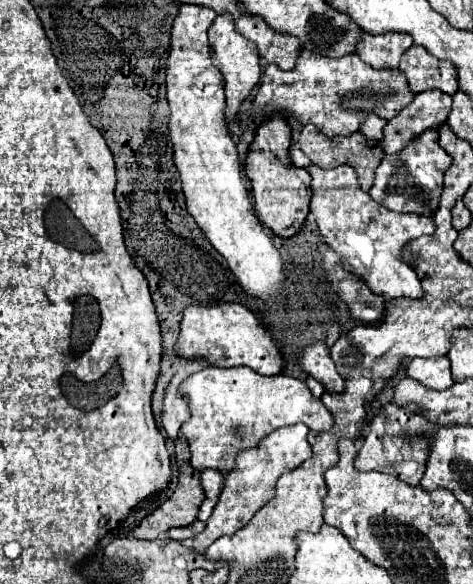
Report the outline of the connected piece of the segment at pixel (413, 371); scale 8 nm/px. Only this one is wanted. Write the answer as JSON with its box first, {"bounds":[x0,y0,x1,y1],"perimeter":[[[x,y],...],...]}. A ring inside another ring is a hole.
{"bounds":[407,358,453,390],"perimeter":[[[411,358],[407,364],[407,376],[419,380],[431,390],[445,390],[453,384],[449,360],[441,358]]]}

